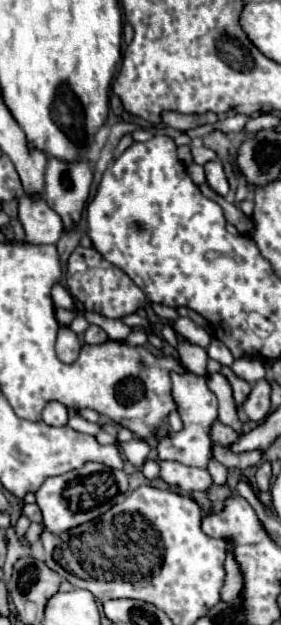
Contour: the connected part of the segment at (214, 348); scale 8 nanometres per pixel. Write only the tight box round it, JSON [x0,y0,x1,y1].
[207,338,235,366]

